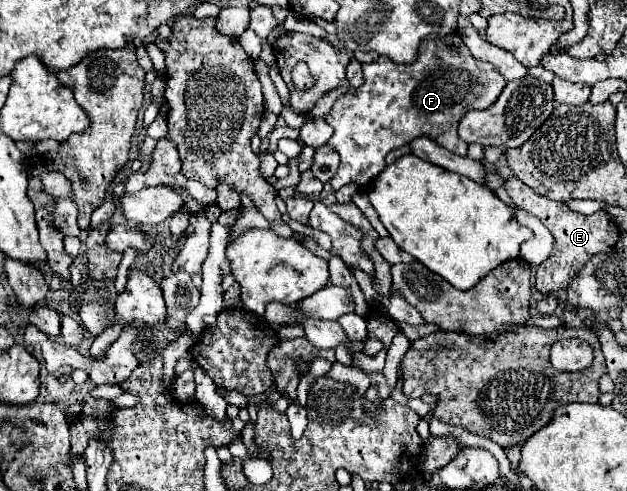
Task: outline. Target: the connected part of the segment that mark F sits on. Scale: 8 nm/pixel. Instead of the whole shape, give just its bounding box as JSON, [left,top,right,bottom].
[324,35,506,191]

